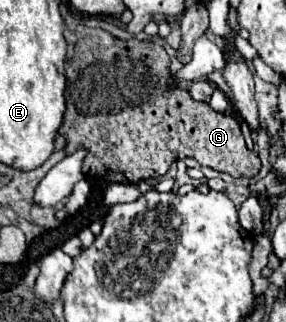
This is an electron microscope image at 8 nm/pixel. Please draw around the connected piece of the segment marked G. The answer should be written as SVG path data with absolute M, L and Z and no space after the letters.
M78 26L76 28L76 36L78 36L78 42L74 46L74 58L68 62L68 68L66 68L66 112L64 112L64 124L60 126L58 134L66 138L66 154L74 154L74 150L80 150L80 148L86 148L88 154L82 162L82 174L84 176L90 176L90 178L104 178L106 182L118 182L118 184L136 184L140 180L160 180L172 166L172 162L176 160L184 160L184 158L194 158L200 166L208 166L208 168L214 168L218 172L226 172L230 174L232 178L254 178L260 168L256 168L258 164L258 154L256 152L250 152L244 144L244 138L242 138L242 130L240 130L240 122L232 116L232 114L218 114L218 112L212 112L208 108L206 102L196 102L189 91L182 90L180 86L170 86L170 78L172 78L172 70L170 70L170 58L166 54L166 50L156 44L156 42L140 42L140 40L118 40L114 38L112 34L108 34L106 30L100 30L100 28L88 28L88 26Z

